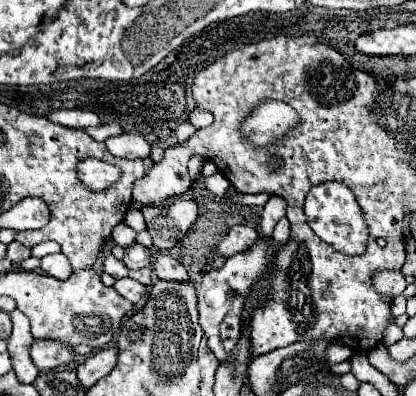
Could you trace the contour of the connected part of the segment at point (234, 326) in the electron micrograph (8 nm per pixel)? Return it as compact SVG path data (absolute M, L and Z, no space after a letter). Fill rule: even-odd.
M271 196L269 202L263 208L261 214L261 236L257 238L255 244L251 244L245 252L239 252L235 256L231 256L223 268L219 270L211 270L203 276L203 282L197 288L197 298L199 298L199 324L205 332L205 336L209 338L209 348L213 350L213 354L217 356L217 360L229 368L235 368L233 364L233 350L239 344L241 338L241 314L243 314L243 306L245 300L251 292L251 286L267 272L271 256L269 256L269 242L271 242L271 234L275 224L285 216L285 208L287 202L281 196Z

